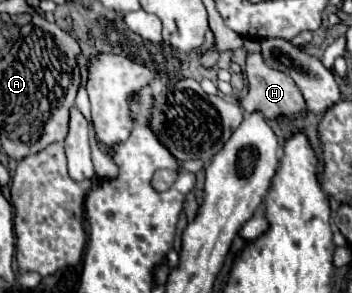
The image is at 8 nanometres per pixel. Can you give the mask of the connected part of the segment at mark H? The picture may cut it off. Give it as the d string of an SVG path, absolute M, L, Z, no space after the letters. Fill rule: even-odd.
M242 37L242 43L244 43L244 51L246 51L246 77L248 77L248 83L250 83L250 91L248 91L248 95L242 101L244 111L246 113L262 111L270 119L274 119L278 115L288 115L288 117L302 115L304 109L306 109L306 103L304 103L302 93L298 91L294 79L290 75L266 65L258 41Z

